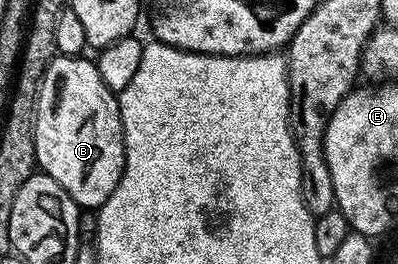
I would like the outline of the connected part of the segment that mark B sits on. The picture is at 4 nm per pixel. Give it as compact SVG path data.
M55 56L42 74L34 103L34 147L36 166L41 173L52 176L79 208L100 208L116 192L126 163L126 145L118 95L100 80L100 72L86 56Z

